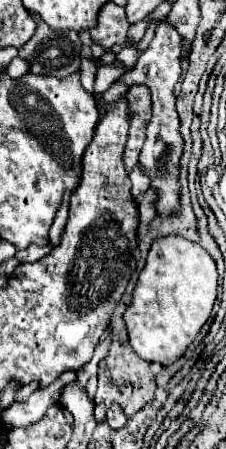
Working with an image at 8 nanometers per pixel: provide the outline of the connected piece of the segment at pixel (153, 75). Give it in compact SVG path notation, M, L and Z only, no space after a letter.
M165 22L159 24L159 28L155 30L155 36L151 40L151 44L147 46L147 50L141 54L141 58L137 60L137 64L133 66L133 70L129 70L125 74L125 78L121 76L107 92L103 92L99 98L103 102L113 102L117 96L121 96L121 92L131 84L145 84L151 88L151 98L153 98L153 118L147 126L147 140L145 146L141 150L139 156L139 164L145 170L145 174L151 178L151 188L157 194L155 200L155 210L159 216L167 216L173 218L179 210L181 210L181 184L179 184L179 162L183 156L183 138L179 134L179 114L175 108L175 84L181 76L181 62L179 62L179 42L181 36L177 34L177 30Z

